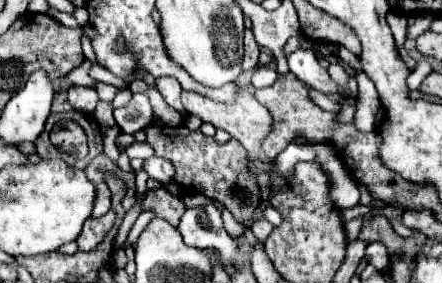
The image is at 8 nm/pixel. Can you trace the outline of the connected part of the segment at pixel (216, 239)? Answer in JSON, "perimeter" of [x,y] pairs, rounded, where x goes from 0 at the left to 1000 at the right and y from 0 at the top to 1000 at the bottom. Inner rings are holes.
{"perimeter":[[[484,724],[421,739],[421,753],[407,774],[403,816],[416,837],[421,866],[434,866],[448,880],[489,880],[498,887],[505,943],[529,936],[538,873],[502,802],[498,746]]]}

